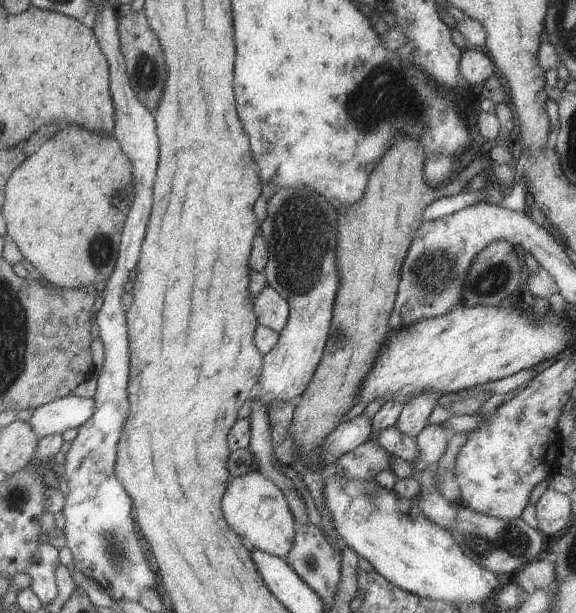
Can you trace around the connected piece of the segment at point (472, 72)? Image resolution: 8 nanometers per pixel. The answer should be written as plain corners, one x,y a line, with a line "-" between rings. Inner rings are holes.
465,48
460,54
459,70
461,76
476,85
495,74
490,56
480,48

